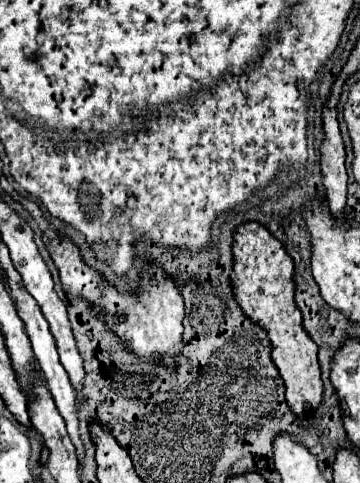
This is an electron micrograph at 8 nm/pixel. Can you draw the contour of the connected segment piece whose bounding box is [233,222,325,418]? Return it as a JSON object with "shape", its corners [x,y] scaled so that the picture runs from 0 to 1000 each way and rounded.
{"shape":[[[714,460],[669,464],[653,480],[653,547],[647,547],[647,596],[664,634],[681,650],[725,671],[758,704],[758,749],[792,791],[797,841],[825,865],[847,853],[881,849],[897,828],[897,787],[881,749],[881,716],[836,675],[836,646],[814,621],[814,538],[792,522],[786,505]]]}

